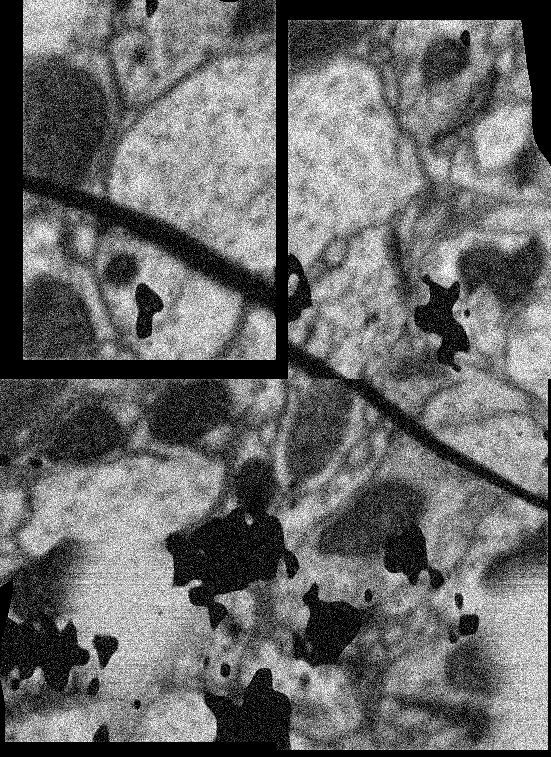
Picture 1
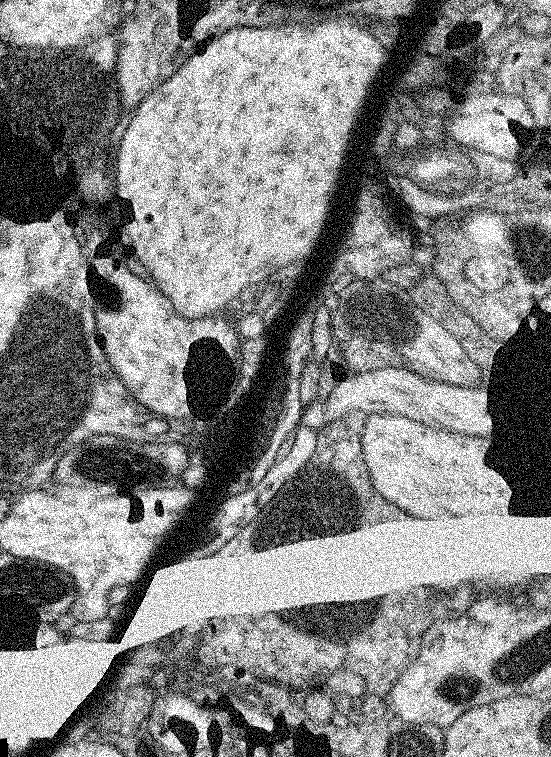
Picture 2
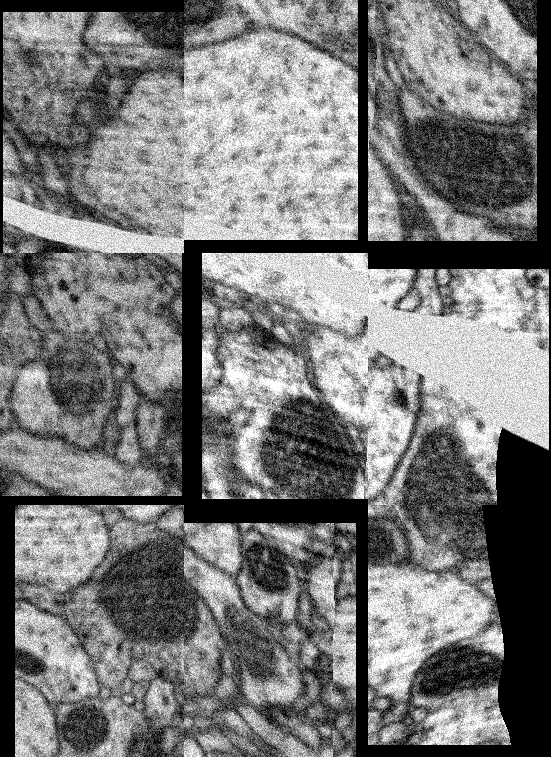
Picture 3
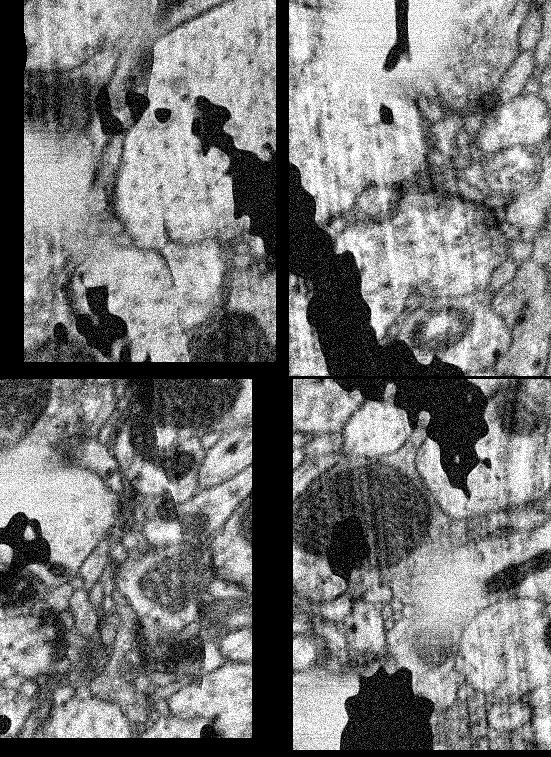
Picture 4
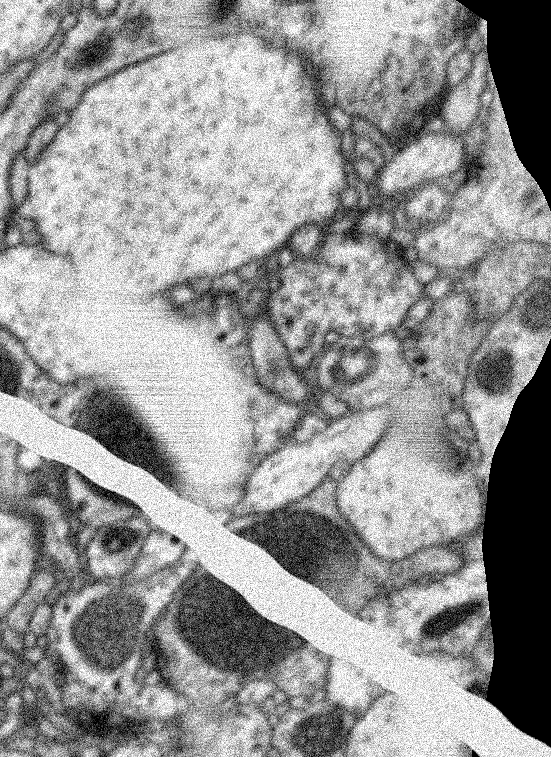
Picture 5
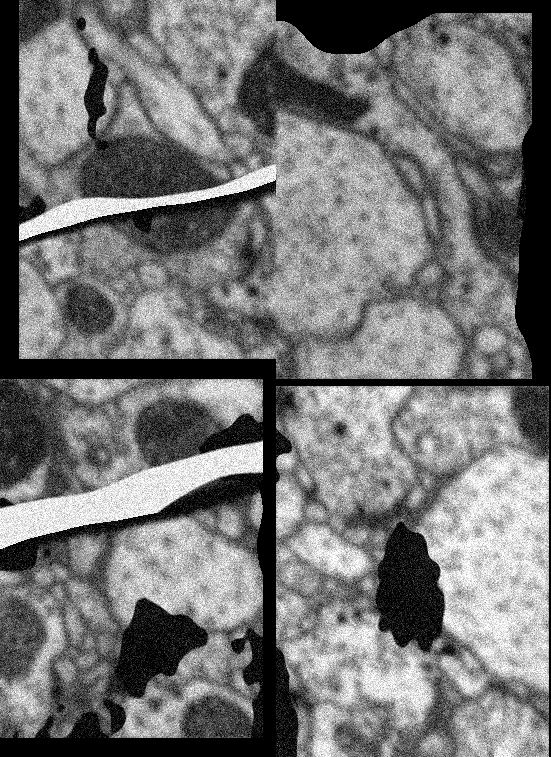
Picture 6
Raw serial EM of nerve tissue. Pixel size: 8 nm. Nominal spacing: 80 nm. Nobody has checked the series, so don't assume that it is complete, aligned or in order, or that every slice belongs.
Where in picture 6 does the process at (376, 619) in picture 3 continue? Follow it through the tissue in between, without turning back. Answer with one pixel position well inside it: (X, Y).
(163, 570)

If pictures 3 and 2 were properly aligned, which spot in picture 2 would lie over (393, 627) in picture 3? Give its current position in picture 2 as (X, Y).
(106, 538)

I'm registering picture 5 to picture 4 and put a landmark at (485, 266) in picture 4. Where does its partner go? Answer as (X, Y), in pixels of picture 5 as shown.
(385, 311)

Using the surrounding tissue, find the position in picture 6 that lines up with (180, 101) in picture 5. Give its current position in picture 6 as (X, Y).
(279, 158)

